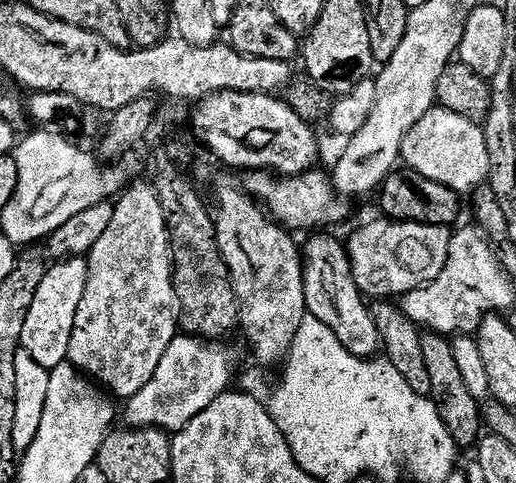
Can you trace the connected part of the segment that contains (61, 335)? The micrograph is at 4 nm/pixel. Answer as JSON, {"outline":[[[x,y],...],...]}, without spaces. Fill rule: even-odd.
{"outline":[[[81,256],[62,259],[47,268],[32,299],[32,307],[24,319],[21,348],[47,371],[66,361],[72,327],[76,323],[76,307],[80,307],[80,299],[84,299],[84,287],[87,283],[88,267]]]}

